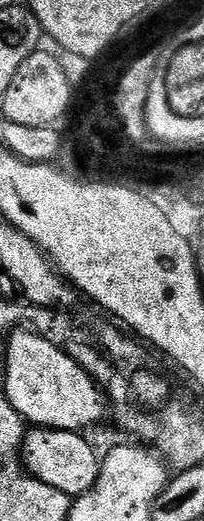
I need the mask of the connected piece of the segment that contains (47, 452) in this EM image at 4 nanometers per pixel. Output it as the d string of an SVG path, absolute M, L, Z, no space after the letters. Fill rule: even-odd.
M29 429L24 435L22 455L32 477L58 488L73 500L88 494L100 475L102 458L99 453L96 455L95 448L84 437L75 430Z

